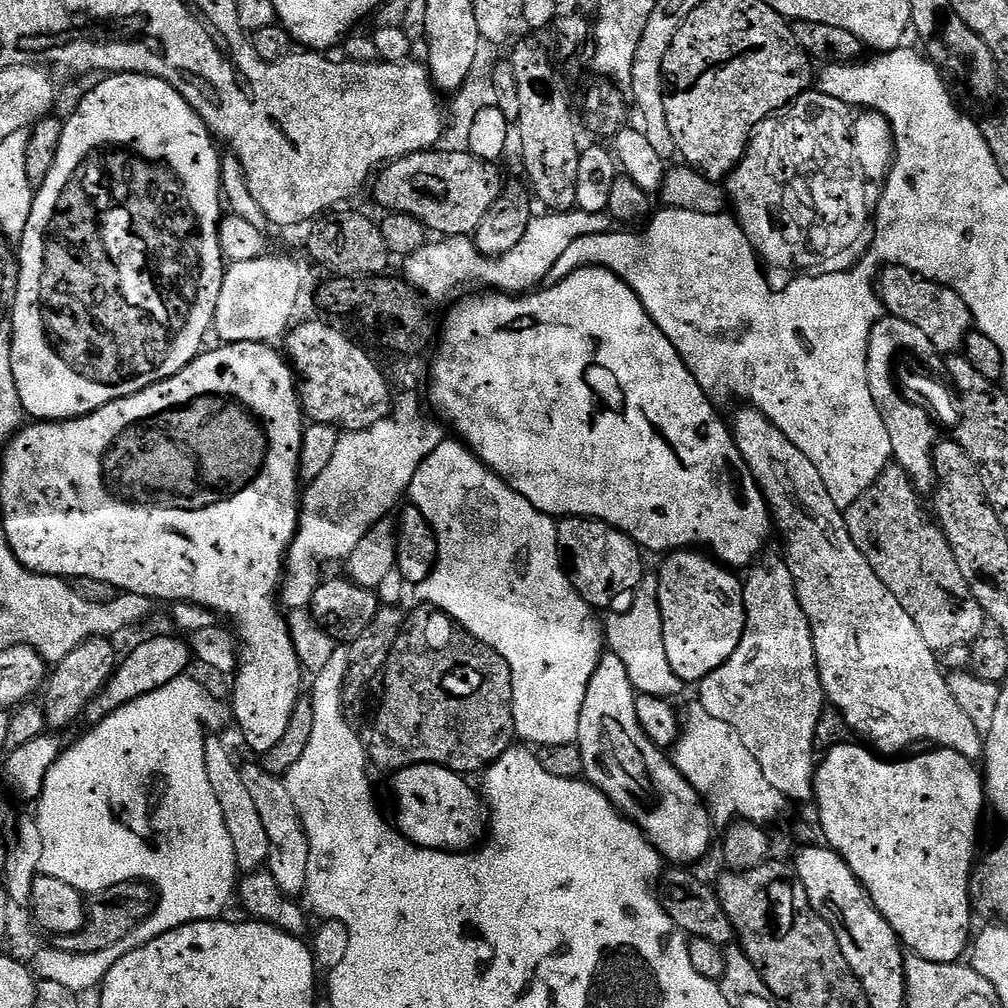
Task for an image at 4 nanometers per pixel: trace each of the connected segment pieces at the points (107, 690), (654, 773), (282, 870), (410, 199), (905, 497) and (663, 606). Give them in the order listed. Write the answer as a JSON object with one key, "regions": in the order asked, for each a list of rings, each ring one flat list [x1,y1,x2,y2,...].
{"regions":[[[156,636,140,643,125,659,121,659,104,689,88,704,84,713,85,720,90,724,102,721,114,710,128,705,130,701,161,689,174,678,185,675,189,662,192,662,191,649,185,641,183,643,170,636]],[[605,654,601,656,598,666,594,670,594,674,590,678,590,682,586,686,586,698,582,698,582,714,578,718,578,734,576,735,576,743,580,746,580,753,582,754,582,766,584,767,583,779,596,788,600,793,607,798,617,808,621,814,628,820,640,828,653,846,659,851,661,857,665,861,671,862,676,866,692,866,695,860,700,860,708,852,708,847,713,847,714,836,712,840,712,828,714,829,714,821,702,799,698,793,690,787,688,780,676,769,676,765,672,763,671,759,662,751,660,747,654,742,650,742,650,738,646,738,646,734,642,730,642,726,638,722,638,714,636,713,636,698,637,691,632,687,630,682,630,674,626,674,626,666,622,666,622,662,616,656]],[[241,763,239,769,242,776,242,786,246,786,250,798,254,801,254,807,257,808,258,814,262,818,262,827,266,830,266,839,270,842,270,854,268,855,266,870,272,875,274,882,278,882,278,886,286,895,293,898,299,897,299,892,301,895,308,886,308,883,306,882,308,839,304,833,304,827,300,821,298,810,290,798,290,790,284,785,284,781,281,777,276,776,273,772,267,772,259,763]],[[467,150,440,151,415,152,379,169,374,180,376,200,385,213,397,212,418,218,429,233,444,238,472,236,482,218,486,218,490,206,498,202,506,187,506,179,495,163,485,163]],[[892,462,884,473,876,479,874,486,858,498,850,507,843,509,846,528,854,545,865,555,874,574,889,588,892,595,901,603,906,614,914,618,914,624,933,652,943,654,953,646,971,645,978,636,986,619,984,611,974,598,968,582,963,578,961,570,951,552,951,547,941,532,938,523,931,515,924,513,920,505,921,493,912,484,912,479,902,470,899,464]],[[677,550,665,555,663,560,664,565,658,569,658,602,664,619,662,634,666,642,666,659,670,662,670,670,674,670,674,674,678,674,685,685,692,686,718,670,718,666,722,666,730,658,730,654,738,650,738,642,742,642,742,634,745,632,743,594,746,588,745,585,740,585,740,580,736,577,739,575,735,571,729,570,703,551]]]}

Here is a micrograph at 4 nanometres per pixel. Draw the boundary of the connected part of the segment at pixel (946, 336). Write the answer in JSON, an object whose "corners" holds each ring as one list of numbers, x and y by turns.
{"corners":[[896,265,882,270,876,289,883,309,889,315,918,327,930,342,934,342,939,355,955,355,963,349,966,337,974,325,972,312,956,291,942,287,932,280,925,280,923,276,916,276,912,271]]}

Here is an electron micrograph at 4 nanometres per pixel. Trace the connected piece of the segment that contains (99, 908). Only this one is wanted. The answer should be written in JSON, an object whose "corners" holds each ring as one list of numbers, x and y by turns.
{"corners":[[131,880,118,886,110,886,101,892,93,892,86,900,83,926,69,936,55,937,55,947,73,956,85,956,114,946,119,940,124,940,136,925,143,924,153,907,153,889,143,882]]}

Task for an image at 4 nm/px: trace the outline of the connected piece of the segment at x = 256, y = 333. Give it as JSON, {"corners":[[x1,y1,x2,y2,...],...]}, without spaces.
{"corners":[[269,254,254,258,254,262,228,264,224,270,222,290,218,294,215,335,220,335,224,344,279,341,293,323,292,315,296,312,296,303,299,300,300,268,294,261]]}

